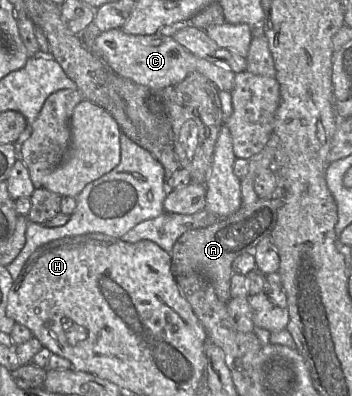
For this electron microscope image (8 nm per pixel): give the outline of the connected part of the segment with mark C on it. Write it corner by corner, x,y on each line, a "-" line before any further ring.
111,29
99,33
92,41
92,48
118,75
149,88
172,88
195,71
206,76
218,90
231,92
234,88
235,73
196,57
174,38
159,32
152,35
131,35
122,29

